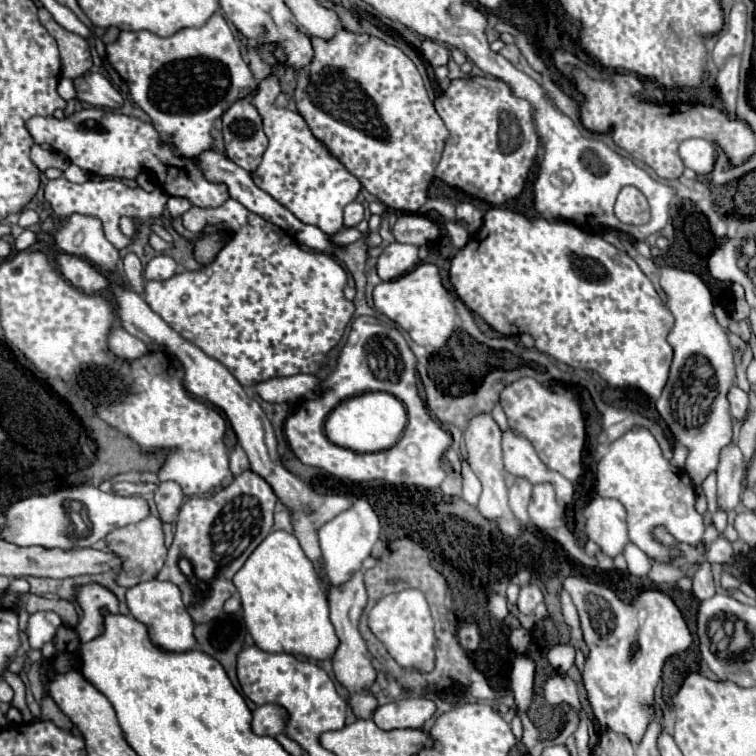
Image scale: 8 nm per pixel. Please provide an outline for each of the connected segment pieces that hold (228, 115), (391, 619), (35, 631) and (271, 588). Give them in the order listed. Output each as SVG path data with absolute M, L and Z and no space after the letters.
M240 99L222 115L222 123L224 153L242 169L254 171L268 145L258 111L248 99Z
M408 589L380 599L368 613L368 627L384 643L398 665L416 667L420 671L430 671L434 667L434 621L420 591Z
M38 611L38 613L30 615L28 627L26 627L30 647L32 649L42 649L44 643L54 639L54 633L58 633L60 625L62 625L60 619L58 617L50 619L50 613L46 613L46 611Z
M272 531L232 581L240 593L244 623L262 651L302 655L312 661L334 657L338 637L328 617L326 595L310 559L292 533Z

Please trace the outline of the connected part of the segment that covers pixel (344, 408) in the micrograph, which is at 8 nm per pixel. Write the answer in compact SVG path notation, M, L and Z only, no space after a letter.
M369 392L356 395L340 403L325 423L325 433L334 445L368 453L388 449L398 441L402 429L406 427L406 407L402 401L386 392Z

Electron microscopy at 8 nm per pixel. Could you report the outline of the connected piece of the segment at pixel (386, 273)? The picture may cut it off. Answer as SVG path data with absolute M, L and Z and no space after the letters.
M392 243L378 257L376 269L378 269L378 277L382 281L392 281L392 279L408 273L410 269L414 269L418 263L420 263L418 247Z

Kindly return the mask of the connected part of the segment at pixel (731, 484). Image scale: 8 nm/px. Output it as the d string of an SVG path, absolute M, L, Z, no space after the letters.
M730 443L726 449L722 449L722 457L716 469L718 475L718 503L724 511L736 509L740 503L740 491L742 491L742 453L740 447Z

